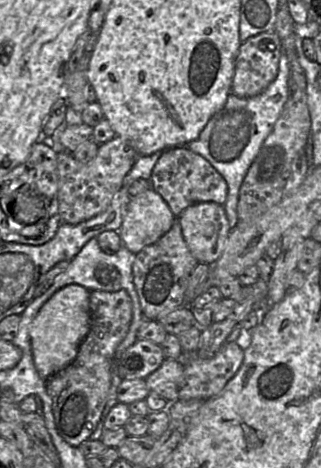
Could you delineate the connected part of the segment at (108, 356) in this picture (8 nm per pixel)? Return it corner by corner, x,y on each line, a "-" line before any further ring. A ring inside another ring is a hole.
125,290
116,292
90,291
89,307
90,329
80,344
76,358
65,369
46,380
47,393
51,398
57,431
67,443
76,447
90,438
100,420
111,386
112,365
115,361
116,348
126,337
132,320
132,303

